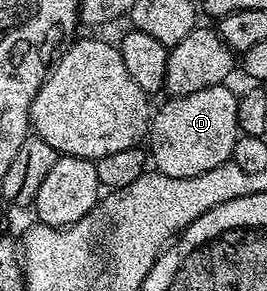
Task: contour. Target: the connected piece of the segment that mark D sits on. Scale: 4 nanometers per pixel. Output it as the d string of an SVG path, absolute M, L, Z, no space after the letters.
M226 84L205 87L184 97L164 100L164 105L154 110L149 130L149 157L154 168L166 177L196 177L205 171L213 171L221 163L232 160L235 141L241 136L237 123L239 97Z

